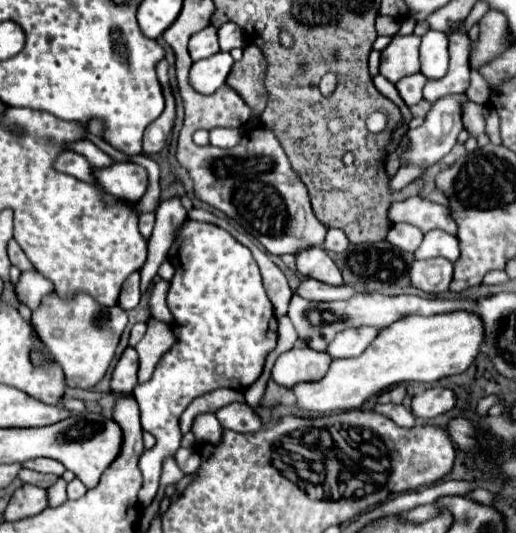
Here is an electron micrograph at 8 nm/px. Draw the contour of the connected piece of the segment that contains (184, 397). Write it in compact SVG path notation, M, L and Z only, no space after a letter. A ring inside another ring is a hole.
M185 221L173 247L169 249L169 261L175 267L175 275L171 279L171 289L167 295L167 305L175 317L173 329L177 335L177 343L161 357L153 377L147 383L139 383L133 391L139 409L141 409L141 425L155 437L155 447L145 449L139 457L139 469L143 475L143 485L139 489L139 503L147 507L157 489L163 471L163 461L171 457L181 445L179 417L185 407L199 395L209 393L217 387L233 387L247 389L263 371L265 357L275 347L277 341L277 319L273 315L273 305L265 293L261 283L259 267L251 255L251 251L233 239L225 229L201 223L201 221Z

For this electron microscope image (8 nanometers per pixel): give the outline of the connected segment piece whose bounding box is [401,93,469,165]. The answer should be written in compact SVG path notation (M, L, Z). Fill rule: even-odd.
M459 93L459 95L445 95L443 99L437 99L427 117L425 117L425 123L417 129L409 129L409 139L411 139L411 147L409 151L403 155L401 163L405 161L411 161L411 163L427 163L427 165L433 165L437 163L441 157L445 157L453 145L457 143L457 135L465 129L463 127L463 105L469 103L469 97L465 93Z

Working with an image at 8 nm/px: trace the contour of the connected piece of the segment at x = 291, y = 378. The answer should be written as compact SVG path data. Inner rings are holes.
M293 347L291 351L279 355L271 377L283 387L291 387L301 381L317 381L327 373L329 363L331 357L327 353L311 351L311 347Z

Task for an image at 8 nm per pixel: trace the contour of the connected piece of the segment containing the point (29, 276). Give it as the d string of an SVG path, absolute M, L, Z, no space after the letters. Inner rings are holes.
M25 271L25 273L21 273L21 279L19 279L15 291L17 291L19 301L25 303L31 311L35 311L41 305L43 297L53 293L53 285L41 273Z

